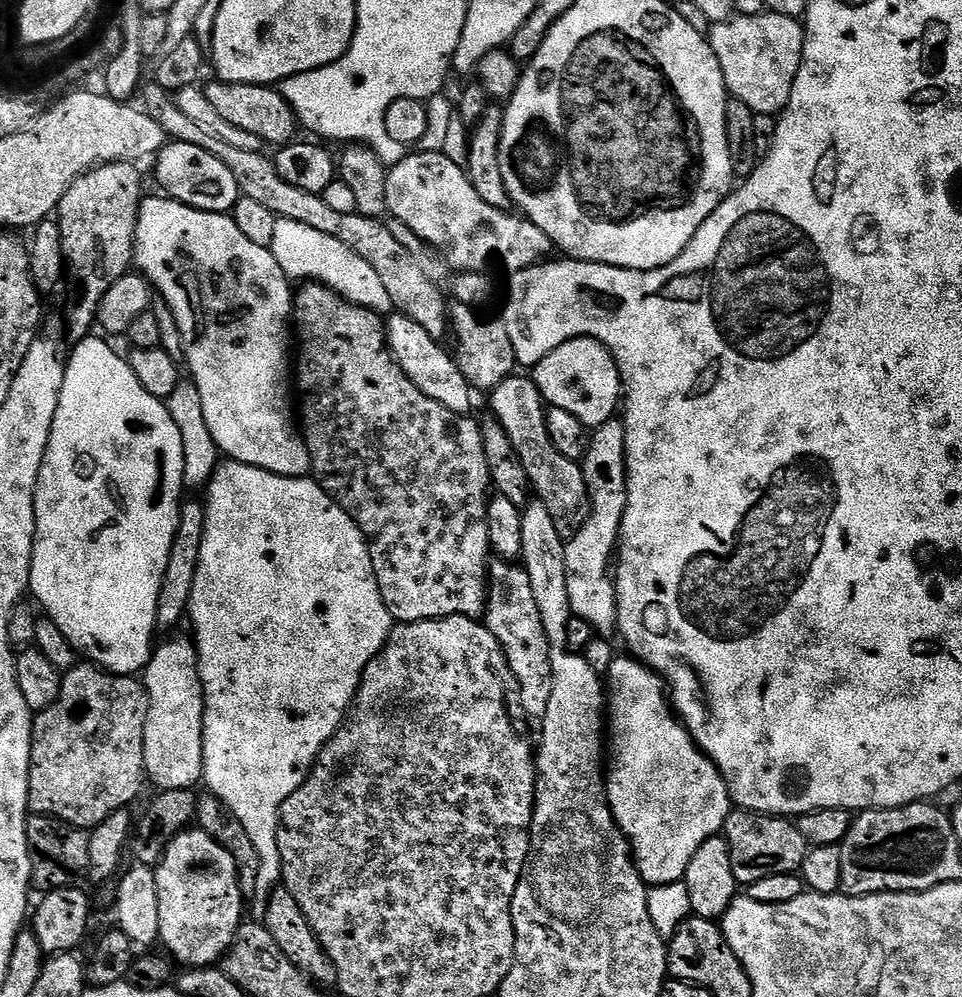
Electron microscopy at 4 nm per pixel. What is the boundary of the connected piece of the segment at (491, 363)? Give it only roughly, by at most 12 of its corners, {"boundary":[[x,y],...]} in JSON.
{"boundary":[[448,309],[455,362],[488,394],[517,362],[503,319]]}

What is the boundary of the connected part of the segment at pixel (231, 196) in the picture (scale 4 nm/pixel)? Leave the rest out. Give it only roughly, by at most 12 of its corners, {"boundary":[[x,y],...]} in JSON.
{"boundary":[[165,143],[156,180],[171,199],[228,214],[240,187],[226,162]]}

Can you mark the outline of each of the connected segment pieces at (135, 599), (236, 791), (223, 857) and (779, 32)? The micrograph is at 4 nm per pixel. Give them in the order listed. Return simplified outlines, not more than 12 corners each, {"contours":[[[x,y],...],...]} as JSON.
{"contours":[[[104,340],[66,360],[31,595],[152,659],[183,442]],[[225,459],[190,621],[202,780],[280,807],[393,630],[312,478]],[[203,828],[154,871],[159,943],[185,969],[219,965],[246,897]],[[766,10],[712,25],[724,87],[761,116],[790,102],[804,26]]]}

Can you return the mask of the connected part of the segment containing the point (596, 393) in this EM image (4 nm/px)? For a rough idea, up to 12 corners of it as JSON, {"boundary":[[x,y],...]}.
{"boundary":[[568,340],[534,369],[551,407],[589,430],[617,415],[616,359]]}

